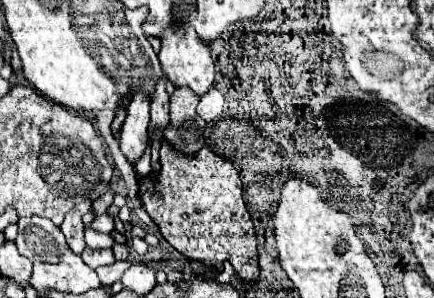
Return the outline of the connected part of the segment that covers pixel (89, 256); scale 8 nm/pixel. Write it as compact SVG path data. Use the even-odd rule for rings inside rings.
M85 248L83 254L81 254L83 262L91 268L97 268L97 266L103 266L103 264L113 264L115 262L115 256L111 250L91 250L91 248Z

